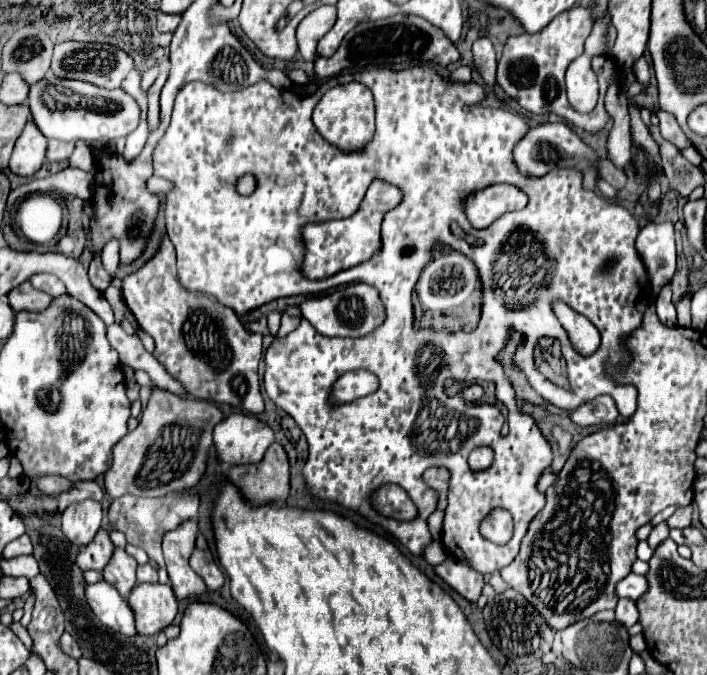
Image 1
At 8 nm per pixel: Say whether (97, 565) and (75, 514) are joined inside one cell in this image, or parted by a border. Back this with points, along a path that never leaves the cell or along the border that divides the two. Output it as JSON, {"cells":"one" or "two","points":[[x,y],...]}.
{"cells":"two","points":[[81,548],[84,548],[86,545],[89,545],[94,540],[96,533],[103,526]]}

